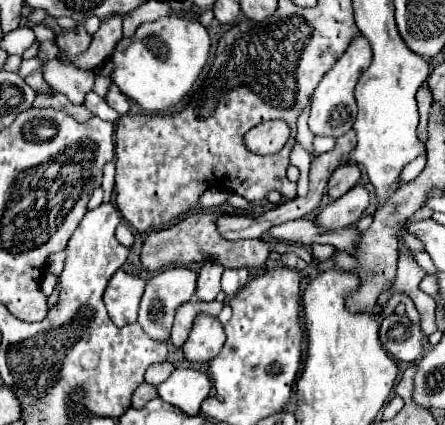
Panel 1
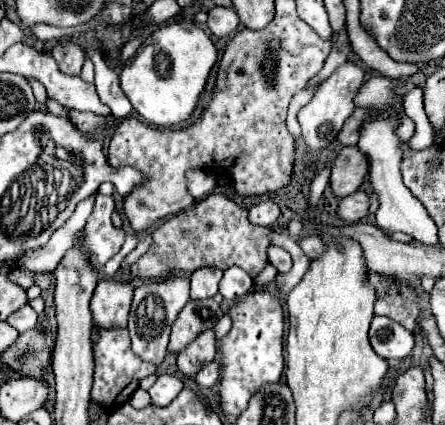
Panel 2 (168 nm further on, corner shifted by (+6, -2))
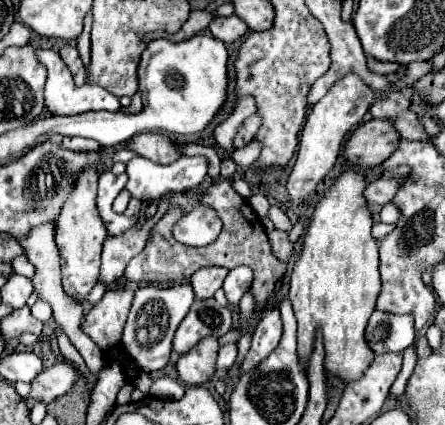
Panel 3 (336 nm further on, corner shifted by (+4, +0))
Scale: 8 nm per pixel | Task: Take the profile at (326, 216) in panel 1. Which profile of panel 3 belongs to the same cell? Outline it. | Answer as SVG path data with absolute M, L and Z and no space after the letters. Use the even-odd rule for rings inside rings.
M379 178L375 182L371 182L367 188L365 188L365 200L367 204L387 204L395 198L395 192L399 190L401 182L397 180L385 180L385 178Z

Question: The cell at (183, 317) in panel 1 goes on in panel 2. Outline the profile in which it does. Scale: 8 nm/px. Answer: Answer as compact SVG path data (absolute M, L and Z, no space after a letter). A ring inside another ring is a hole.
M213 298L207 300L189 300L177 316L169 340L169 352L179 354L187 344L191 344L201 332L213 328L223 316L219 304Z

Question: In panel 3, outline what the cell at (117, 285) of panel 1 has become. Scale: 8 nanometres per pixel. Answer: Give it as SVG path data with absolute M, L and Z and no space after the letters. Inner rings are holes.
M107 290L103 298L85 314L81 330L91 336L103 352L107 352L111 344L121 340L131 302L133 290Z

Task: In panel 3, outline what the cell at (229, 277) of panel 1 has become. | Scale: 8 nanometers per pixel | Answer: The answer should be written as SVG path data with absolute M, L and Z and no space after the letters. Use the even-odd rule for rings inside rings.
M237 266L237 268L229 270L229 274L223 282L223 290L225 290L229 304L233 304L233 306L239 304L241 296L251 288L251 280L253 280L253 270L249 266Z

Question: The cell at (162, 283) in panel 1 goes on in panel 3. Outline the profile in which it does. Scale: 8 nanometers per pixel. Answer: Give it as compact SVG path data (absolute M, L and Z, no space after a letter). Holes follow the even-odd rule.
M175 284L171 288L159 288L159 286L145 286L135 292L135 300L125 324L123 332L123 344L129 350L131 358L143 368L143 372L155 372L167 366L169 354L171 354L171 340L189 312L193 304L193 288L191 284Z

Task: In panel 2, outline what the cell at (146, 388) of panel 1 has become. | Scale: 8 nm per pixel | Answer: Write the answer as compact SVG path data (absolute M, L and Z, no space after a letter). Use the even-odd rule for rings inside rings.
M139 388L139 390L131 396L129 404L131 404L133 408L145 408L145 406L149 406L149 404L151 404L151 398L149 398L149 394L147 394L145 390L141 390L141 388Z

